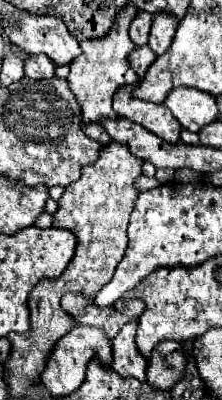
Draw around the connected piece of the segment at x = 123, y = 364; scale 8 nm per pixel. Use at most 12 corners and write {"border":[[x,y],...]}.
{"border":[[138,321],[112,339],[112,369],[146,381],[146,359],[134,343]]}

